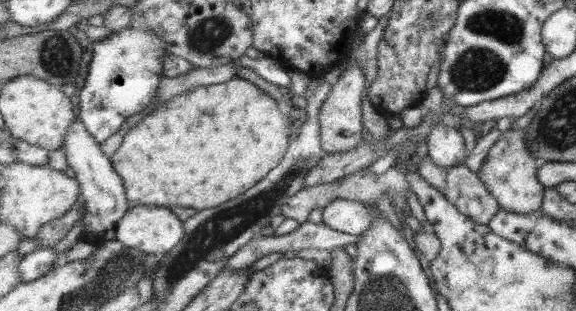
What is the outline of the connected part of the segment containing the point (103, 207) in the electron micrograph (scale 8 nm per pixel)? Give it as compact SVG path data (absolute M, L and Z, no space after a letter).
M77 118L71 123L65 138L61 147L67 153L69 166L81 185L81 197L86 202L84 234L91 235L100 243L113 241L117 238L117 223L123 220L123 216L133 207L127 197L124 180L81 119Z

